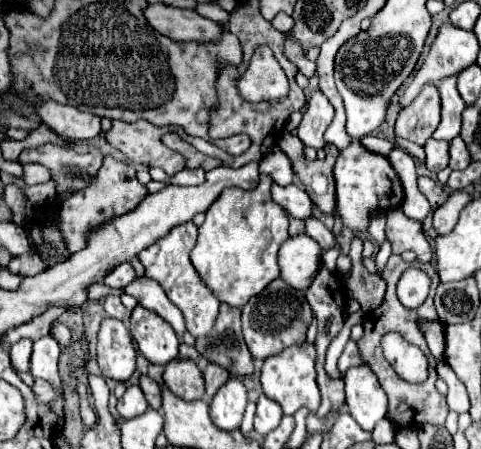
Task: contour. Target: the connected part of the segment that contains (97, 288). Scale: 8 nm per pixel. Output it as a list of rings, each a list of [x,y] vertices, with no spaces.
[[[94,283],[88,288],[88,299],[99,300],[107,295],[118,295],[122,294],[120,289],[112,289],[104,285],[104,283]]]

